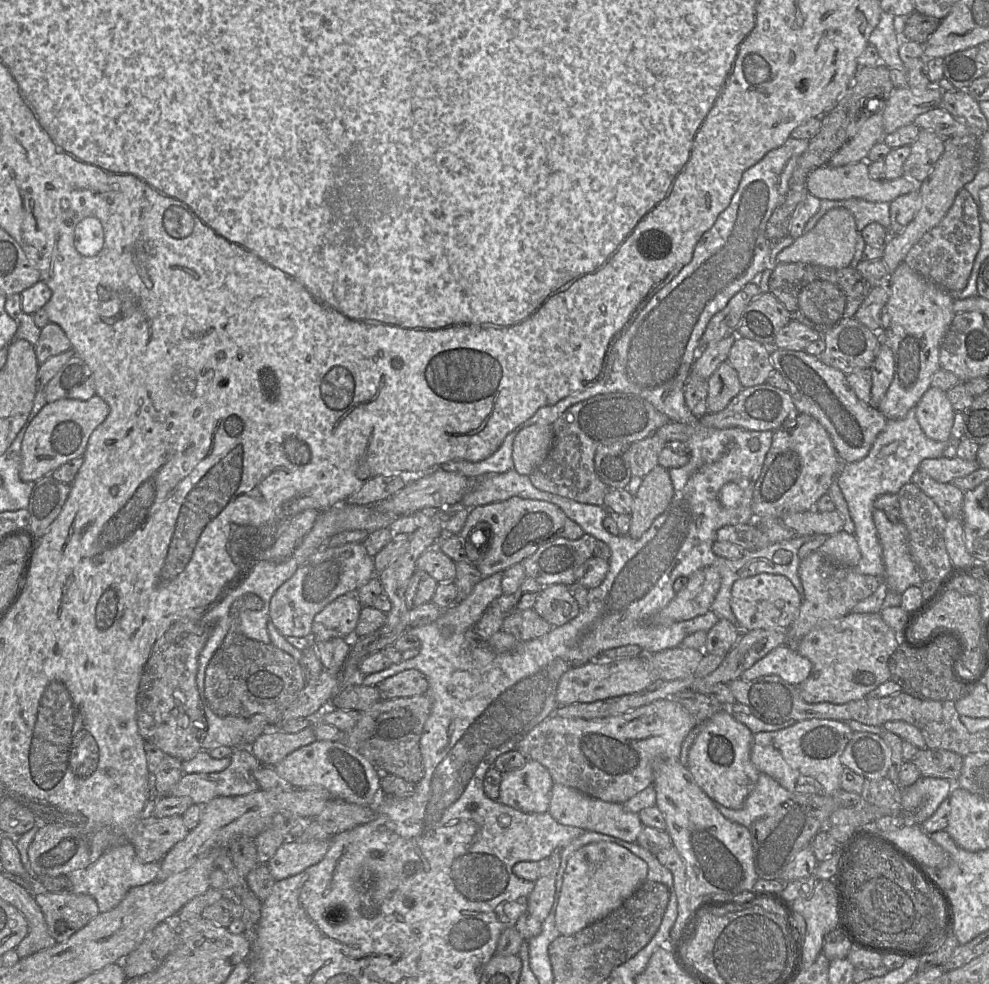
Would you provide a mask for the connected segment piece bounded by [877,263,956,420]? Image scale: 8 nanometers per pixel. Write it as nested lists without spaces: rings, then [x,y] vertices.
[[[905,263],[900,264],[889,275],[887,285],[890,296],[883,313],[883,327],[878,332],[878,336],[881,343],[887,345],[893,353],[894,377],[877,409],[887,420],[900,420],[918,404],[923,394],[930,388],[933,375],[941,368],[939,364],[940,344],[956,315],[953,310],[955,297],[920,276]]]

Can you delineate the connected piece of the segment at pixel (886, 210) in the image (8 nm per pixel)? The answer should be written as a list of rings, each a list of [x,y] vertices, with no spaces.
[[[862,199],[821,200],[820,208],[806,223],[803,234],[810,232],[831,209],[845,208],[854,216],[857,233],[871,223],[879,223],[889,232],[890,206],[887,202],[868,202]]]

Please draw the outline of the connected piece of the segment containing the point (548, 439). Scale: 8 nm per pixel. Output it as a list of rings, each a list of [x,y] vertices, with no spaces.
[[[537,423],[522,428],[513,442],[513,469],[521,475],[532,474],[547,458],[553,440],[553,425]]]

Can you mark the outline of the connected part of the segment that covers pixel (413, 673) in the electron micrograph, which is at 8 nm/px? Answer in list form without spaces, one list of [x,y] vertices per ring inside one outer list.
[[[409,669],[395,674],[377,686],[381,700],[412,697],[427,693],[426,677],[418,670]]]

